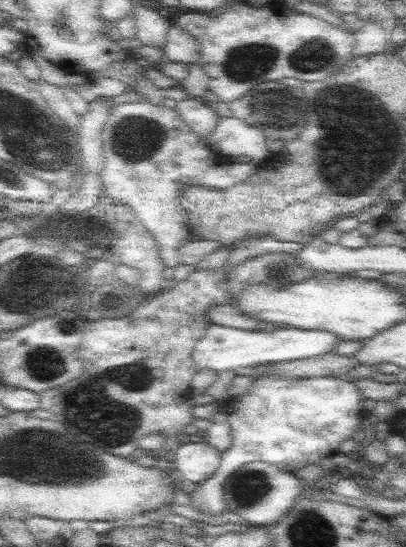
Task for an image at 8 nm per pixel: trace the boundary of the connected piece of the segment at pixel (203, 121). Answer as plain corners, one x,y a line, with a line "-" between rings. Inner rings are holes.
187,98
187,100
181,100
176,106
176,112
180,114
180,117
191,128
191,130
197,135
201,135
206,139
206,136
213,133
219,116
217,110
203,104
201,100
197,98

